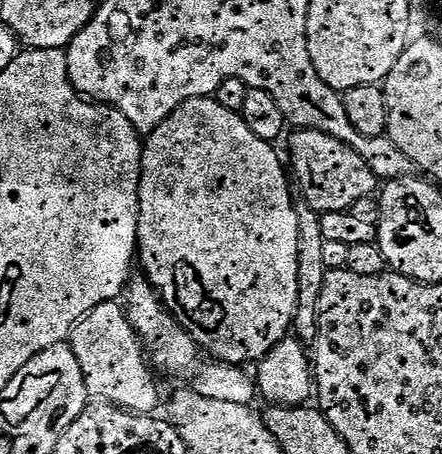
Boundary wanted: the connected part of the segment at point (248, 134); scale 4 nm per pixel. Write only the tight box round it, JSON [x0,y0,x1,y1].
[138,97,302,367]

